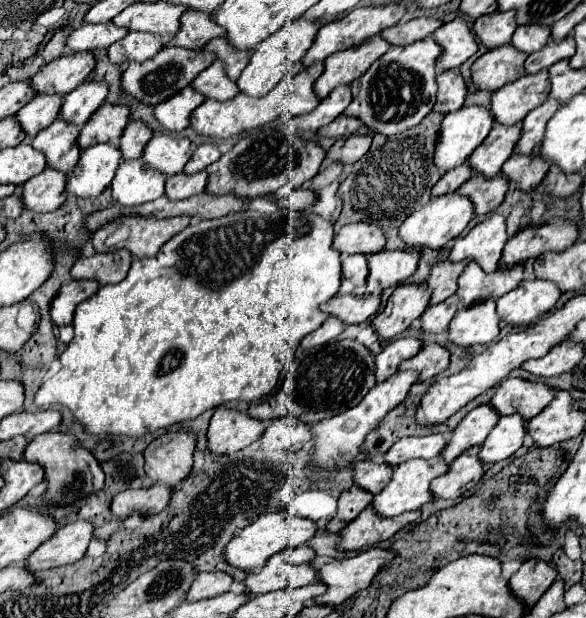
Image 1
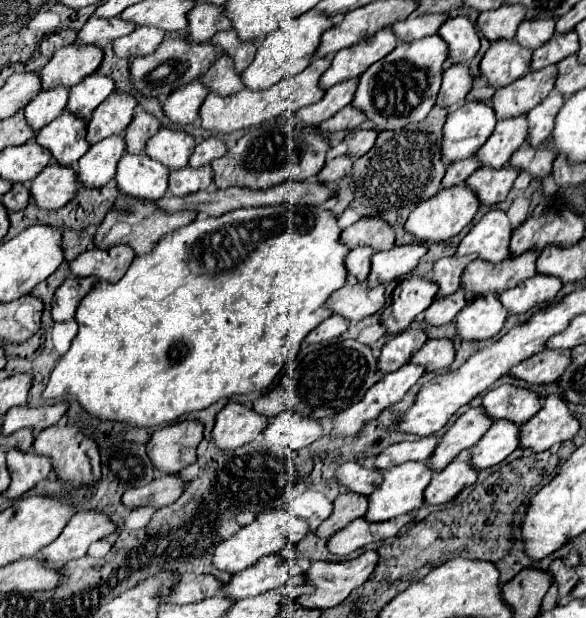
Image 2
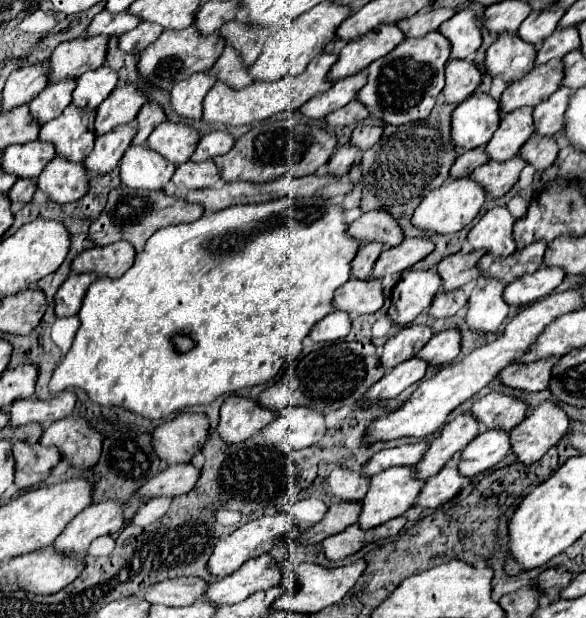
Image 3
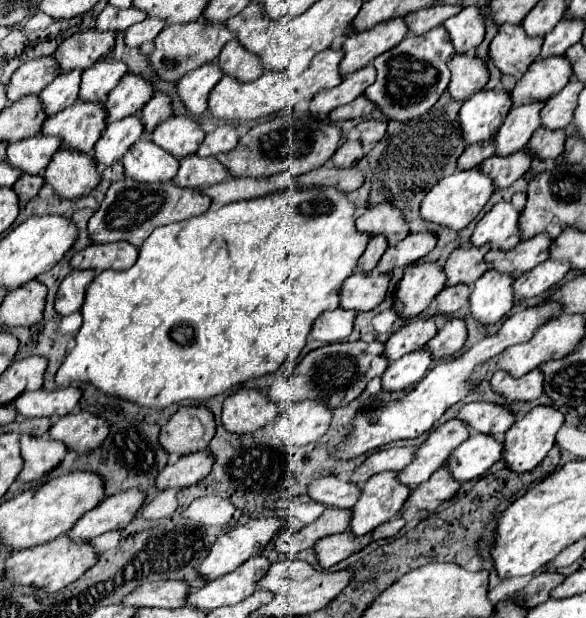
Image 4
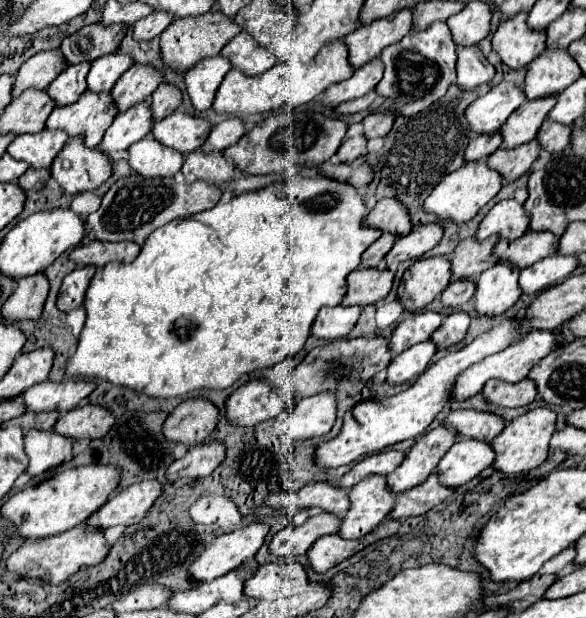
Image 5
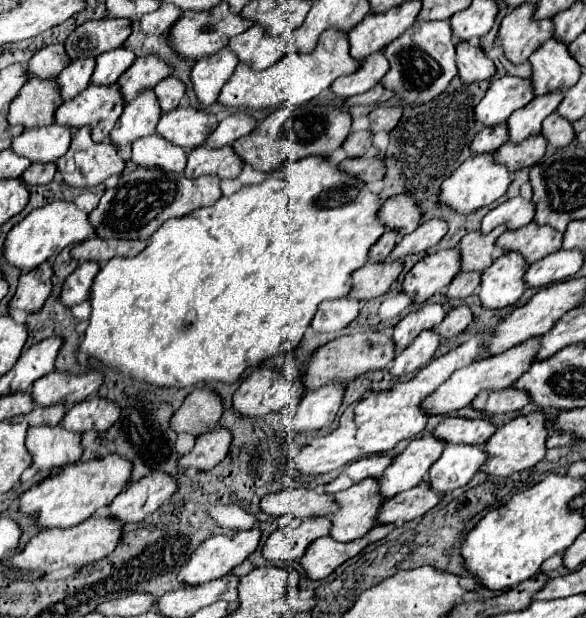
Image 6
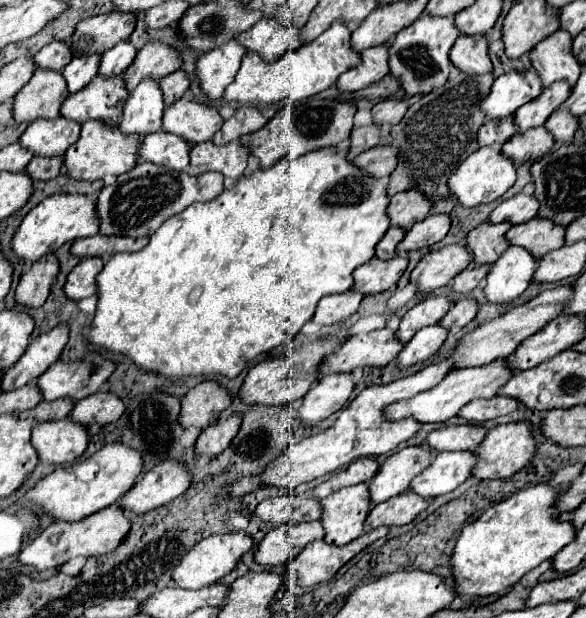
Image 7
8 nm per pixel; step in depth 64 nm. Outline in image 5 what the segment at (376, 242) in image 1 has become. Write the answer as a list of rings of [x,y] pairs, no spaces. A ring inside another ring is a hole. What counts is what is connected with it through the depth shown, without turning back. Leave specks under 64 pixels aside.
[[[382,198],[366,216],[366,224],[382,232],[390,232],[396,238],[412,232],[412,220],[408,208],[396,198]]]

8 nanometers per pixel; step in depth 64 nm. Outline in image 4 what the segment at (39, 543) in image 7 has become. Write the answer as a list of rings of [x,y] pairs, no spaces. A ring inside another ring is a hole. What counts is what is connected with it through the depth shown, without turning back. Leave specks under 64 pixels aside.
[[[62,534],[56,540],[50,540],[48,544],[12,552],[8,556],[6,578],[14,580],[16,584],[28,584],[34,588],[44,588],[46,592],[58,592],[60,588],[66,588],[70,582],[82,576],[88,568],[92,568],[96,560],[98,560],[98,552],[94,550],[92,542],[70,540],[66,534]]]

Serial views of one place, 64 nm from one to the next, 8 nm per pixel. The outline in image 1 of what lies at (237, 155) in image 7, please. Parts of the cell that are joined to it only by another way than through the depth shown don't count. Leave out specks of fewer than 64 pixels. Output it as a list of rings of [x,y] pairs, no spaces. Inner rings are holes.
[[[196,172],[196,174],[174,174],[168,178],[166,182],[166,196],[172,200],[184,200],[196,194],[202,194],[206,188],[206,180],[208,180],[208,172]]]

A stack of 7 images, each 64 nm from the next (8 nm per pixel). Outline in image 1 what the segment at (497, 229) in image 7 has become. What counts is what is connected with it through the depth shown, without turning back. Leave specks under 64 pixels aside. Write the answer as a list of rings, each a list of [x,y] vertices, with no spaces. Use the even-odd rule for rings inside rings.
[[[444,260],[444,262],[438,262],[432,272],[430,272],[430,278],[426,282],[426,286],[430,288],[432,292],[432,298],[430,298],[430,304],[438,304],[442,300],[446,300],[448,296],[452,296],[458,286],[456,286],[456,280],[458,276],[462,274],[464,266],[468,264],[468,260],[462,260],[462,262],[450,262],[450,260]]]

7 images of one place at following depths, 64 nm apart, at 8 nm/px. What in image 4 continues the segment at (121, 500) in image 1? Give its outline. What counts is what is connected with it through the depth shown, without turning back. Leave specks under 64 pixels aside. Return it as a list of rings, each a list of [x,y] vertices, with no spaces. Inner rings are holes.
[[[192,452],[182,456],[178,462],[168,464],[156,478],[156,486],[162,490],[168,488],[188,488],[198,480],[206,478],[212,470],[214,454],[210,452]]]

